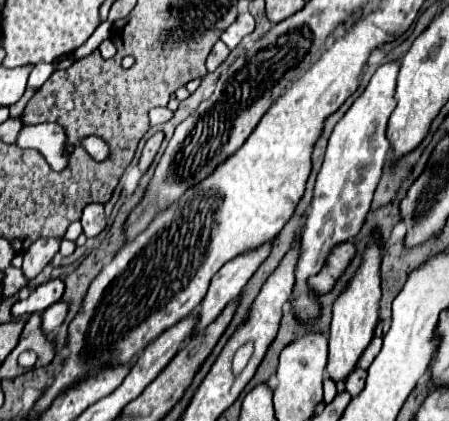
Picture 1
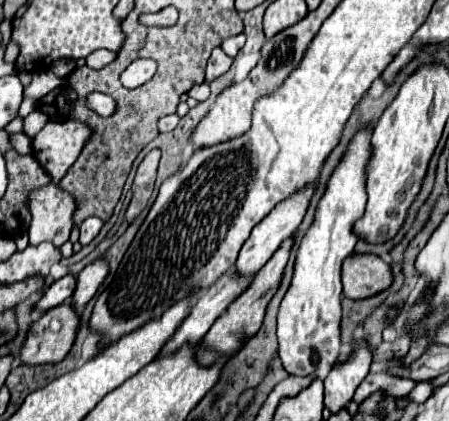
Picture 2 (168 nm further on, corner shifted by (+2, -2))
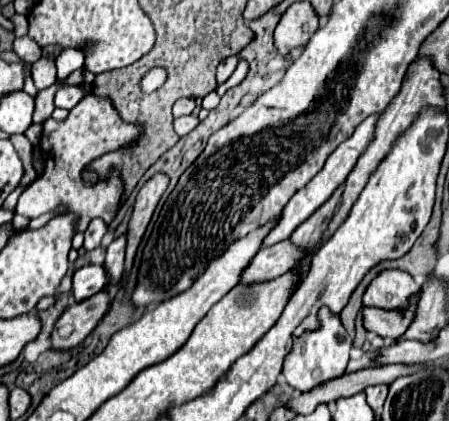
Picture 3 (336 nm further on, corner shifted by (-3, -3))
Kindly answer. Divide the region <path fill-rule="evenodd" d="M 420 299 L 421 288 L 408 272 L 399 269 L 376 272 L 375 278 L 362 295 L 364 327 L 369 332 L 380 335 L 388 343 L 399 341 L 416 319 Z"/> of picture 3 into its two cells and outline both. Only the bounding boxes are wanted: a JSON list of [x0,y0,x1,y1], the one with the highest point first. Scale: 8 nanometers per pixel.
[[362,269,421,308],[362,291,421,342]]

